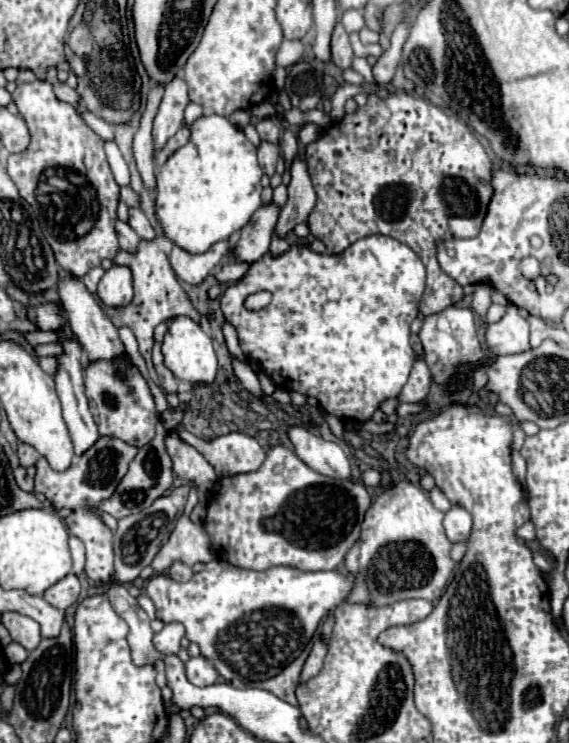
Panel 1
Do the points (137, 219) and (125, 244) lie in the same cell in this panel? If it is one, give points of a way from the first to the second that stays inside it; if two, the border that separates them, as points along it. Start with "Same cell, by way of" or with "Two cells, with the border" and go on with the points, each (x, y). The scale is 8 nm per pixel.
Two cells, with the border (127, 222), (128, 225), (130, 225), (130, 227), (132, 227), (132, 229), (136, 232), (136, 235), (140, 237), (141, 240)

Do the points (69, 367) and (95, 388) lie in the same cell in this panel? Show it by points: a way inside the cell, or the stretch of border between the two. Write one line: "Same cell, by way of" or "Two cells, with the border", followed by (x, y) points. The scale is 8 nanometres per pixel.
Two cells, with the border (85, 363), (83, 372), (83, 378), (85, 381), (85, 394), (88, 398), (90, 411), (94, 416), (94, 421), (96, 422), (99, 434), (101, 436)

